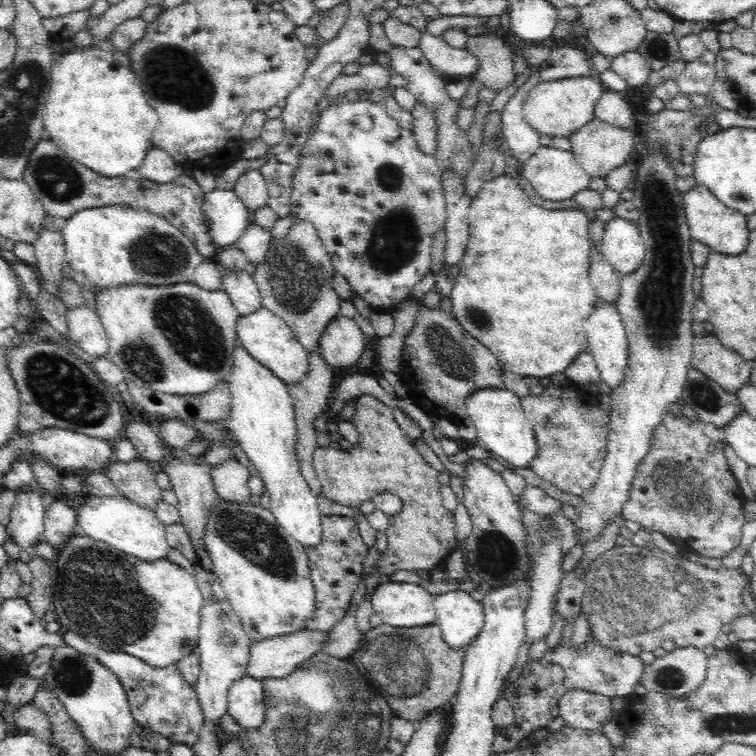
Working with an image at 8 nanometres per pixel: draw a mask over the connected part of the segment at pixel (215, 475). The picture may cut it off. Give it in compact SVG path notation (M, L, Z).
M234 458L224 461L218 467L210 469L210 480L214 485L217 500L228 503L250 503L250 491L247 480L248 469Z

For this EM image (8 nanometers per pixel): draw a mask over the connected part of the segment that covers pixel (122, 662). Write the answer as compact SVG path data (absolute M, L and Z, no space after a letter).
M62 630L62 633L66 646L96 659L100 665L104 666L104 669L110 671L112 676L120 681L131 708L131 715L143 730L148 729L161 734L170 741L171 746L190 746L196 742L196 734L200 732L200 726L202 726L198 697L196 697L195 688L184 682L184 677L176 665L155 669L130 654L96 648L92 646L92 643L84 642L82 637L70 630Z

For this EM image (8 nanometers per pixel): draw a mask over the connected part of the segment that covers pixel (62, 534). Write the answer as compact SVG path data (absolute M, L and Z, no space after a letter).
M57 499L46 511L43 540L60 549L77 532L77 513L62 499Z

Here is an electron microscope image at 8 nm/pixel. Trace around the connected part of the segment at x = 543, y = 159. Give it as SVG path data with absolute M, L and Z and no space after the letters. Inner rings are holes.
M541 146L524 162L534 190L544 200L568 200L588 189L591 176L579 165L572 151Z

